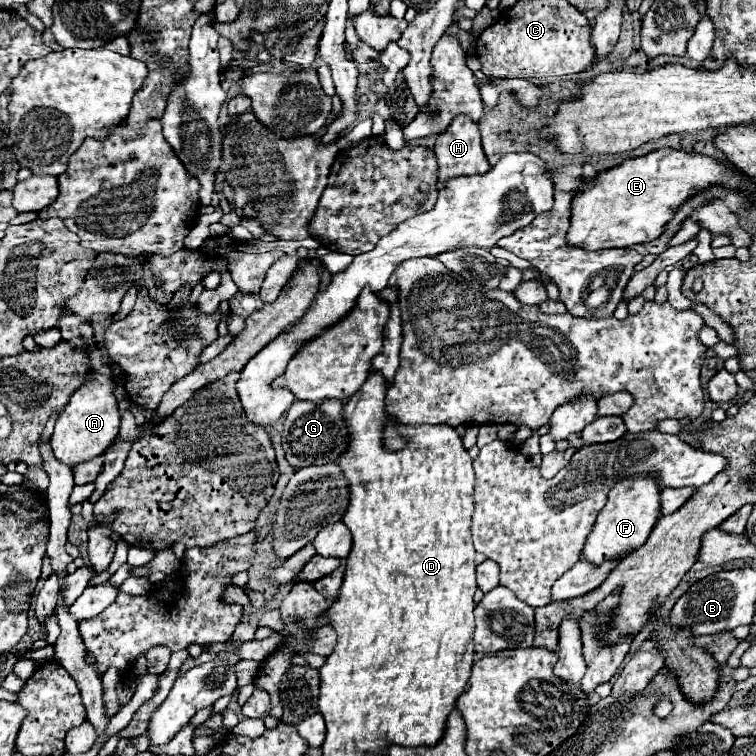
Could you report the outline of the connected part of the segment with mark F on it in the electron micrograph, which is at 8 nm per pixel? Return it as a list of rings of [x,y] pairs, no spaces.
[[[636,475],[618,481],[608,493],[608,503],[598,513],[596,525],[586,539],[582,557],[592,563],[602,563],[604,559],[626,555],[644,545],[660,519],[660,491],[662,489],[658,487],[658,479],[654,475]]]

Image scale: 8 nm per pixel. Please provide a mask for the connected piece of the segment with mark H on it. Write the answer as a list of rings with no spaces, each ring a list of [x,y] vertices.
[[[458,115],[450,127],[438,135],[434,153],[438,159],[438,179],[480,175],[490,169],[480,145],[478,123],[466,115]]]

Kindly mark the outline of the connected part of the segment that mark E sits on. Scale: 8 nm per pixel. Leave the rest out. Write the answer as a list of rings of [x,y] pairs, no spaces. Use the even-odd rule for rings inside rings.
[[[658,149],[652,151],[644,157],[628,159],[622,165],[598,173],[596,179],[584,181],[580,187],[580,193],[576,195],[572,203],[572,223],[568,231],[568,243],[576,247],[584,247],[588,251],[598,251],[598,249],[612,249],[612,247],[634,247],[642,243],[650,243],[662,235],[666,225],[672,221],[674,213],[694,195],[706,191],[710,185],[722,185],[730,191],[736,189],[746,189],[754,181],[740,171],[734,171],[732,167],[726,167],[724,163],[718,163],[712,157],[700,155],[700,153],[684,153],[680,149]]]

